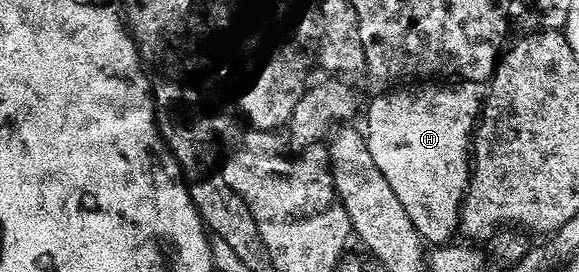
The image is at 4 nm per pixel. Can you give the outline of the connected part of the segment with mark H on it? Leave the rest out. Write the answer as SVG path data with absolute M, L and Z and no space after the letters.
M469 79L463 81L424 81L419 85L404 85L401 91L376 95L368 103L368 131L366 138L374 165L382 169L382 177L390 181L390 189L402 201L406 217L414 221L420 238L428 245L444 245L460 225L460 209L464 192L468 190L470 174L470 144L474 128L484 106L486 87Z

